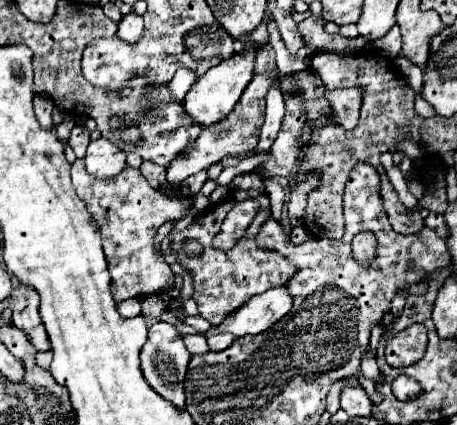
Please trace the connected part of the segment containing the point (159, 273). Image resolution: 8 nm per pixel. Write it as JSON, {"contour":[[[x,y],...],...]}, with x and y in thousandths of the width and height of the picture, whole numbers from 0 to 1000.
{"contour":[[[175,372],[158,386],[158,433],[166,442],[171,466],[188,480],[206,522],[219,532],[223,579],[228,579],[228,598],[232,598],[236,631],[245,645],[245,696],[254,701],[254,711],[276,706],[276,701],[315,701],[324,692],[359,687],[359,678],[381,654],[381,640],[376,640],[372,621],[359,616],[359,593],[346,588],[337,574],[341,541],[354,522],[389,522],[394,513],[411,508],[420,494],[420,466],[416,461],[381,461],[372,464],[381,471],[368,471],[368,461],[359,461],[359,456],[350,456],[350,447],[333,442],[304,398],[284,391],[276,391],[258,414],[249,414],[241,424],[206,419],[184,405],[184,381]]]}

